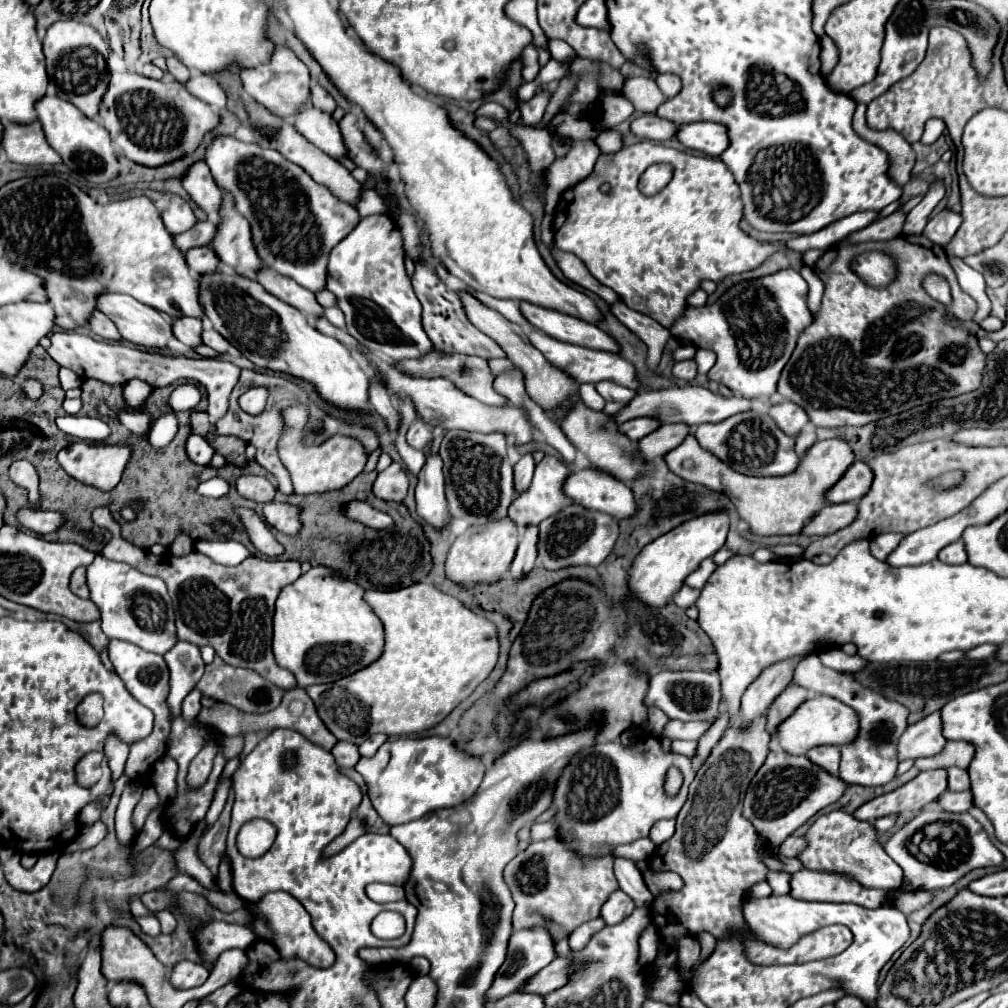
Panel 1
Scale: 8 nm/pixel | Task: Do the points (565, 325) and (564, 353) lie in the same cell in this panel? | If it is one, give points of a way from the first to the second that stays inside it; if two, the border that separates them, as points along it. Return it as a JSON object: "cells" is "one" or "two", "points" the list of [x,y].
{"cells":"two","points":[[530,328],[540,330],[541,333],[547,334],[550,338],[560,342],[583,346],[584,348],[593,348],[594,350],[619,353]]}

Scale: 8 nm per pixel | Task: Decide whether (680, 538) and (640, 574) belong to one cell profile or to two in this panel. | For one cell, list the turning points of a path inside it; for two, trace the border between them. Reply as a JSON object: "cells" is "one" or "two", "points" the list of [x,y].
{"cells":"one","points":[[651,555]]}

